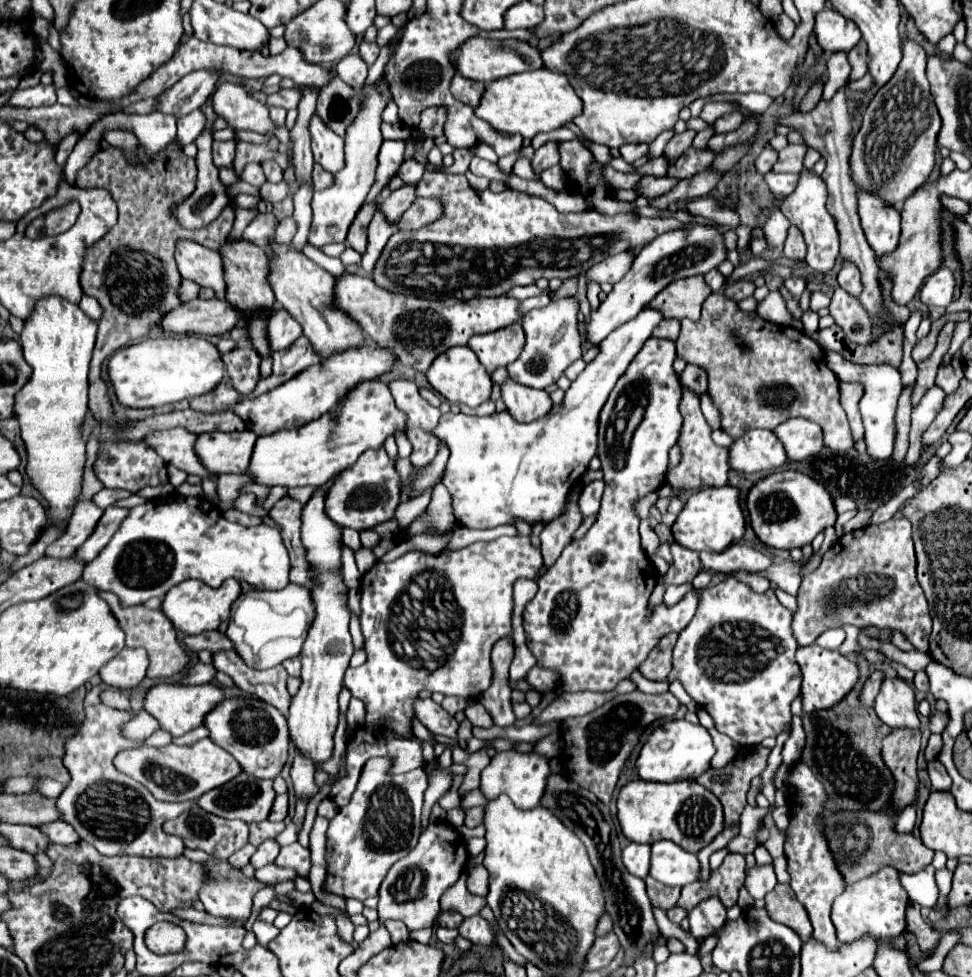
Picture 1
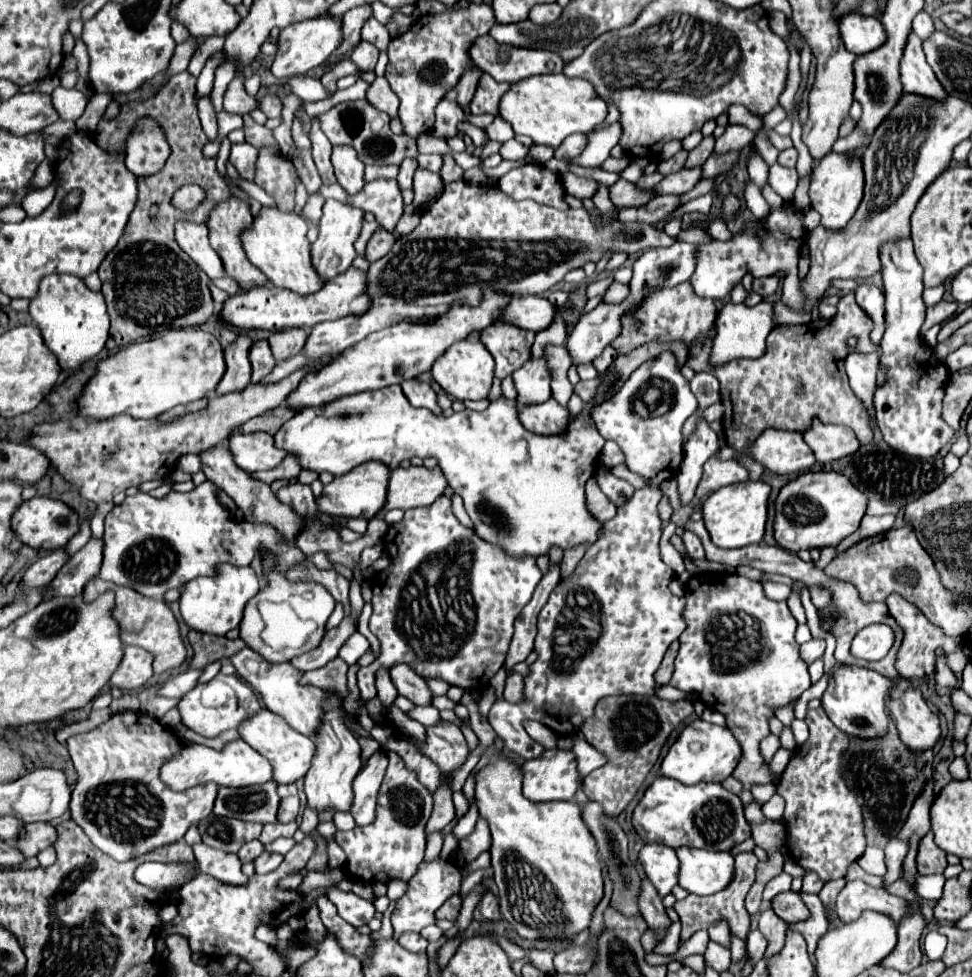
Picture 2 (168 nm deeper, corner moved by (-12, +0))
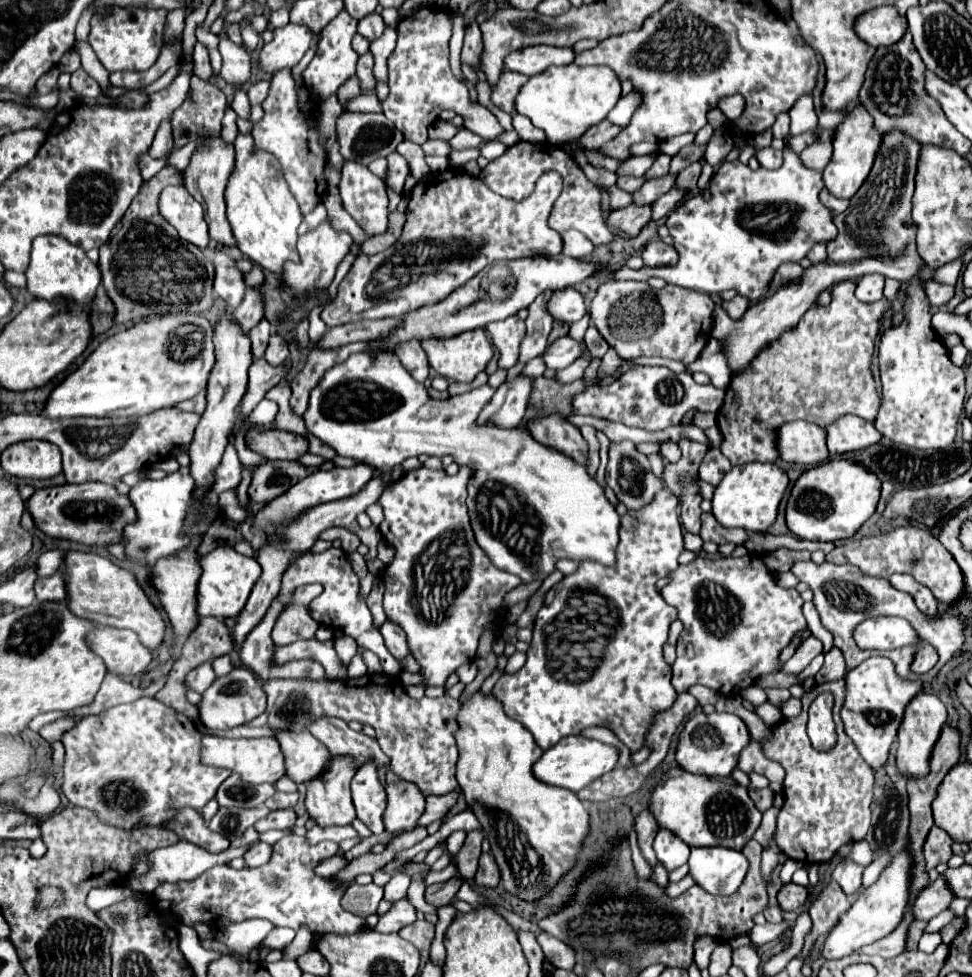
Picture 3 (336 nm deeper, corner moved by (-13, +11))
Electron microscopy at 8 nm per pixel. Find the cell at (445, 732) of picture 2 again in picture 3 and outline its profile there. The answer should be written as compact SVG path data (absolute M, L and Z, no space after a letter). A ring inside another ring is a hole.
M365 674L361 678L343 678L343 680L311 680L311 678L271 678L271 680L261 680L263 690L271 692L267 694L267 710L257 716L253 722L247 722L245 726L239 726L237 730L227 730L223 736L227 738L253 738L253 736L277 736L281 730L293 730L293 732L303 732L311 722L317 718L325 716L335 716L345 722L359 722L359 724L369 724L375 728L375 738L383 752L389 756L391 770L407 780L413 782L425 796L435 794L443 796L449 794L457 788L457 780L453 774L453 766L457 760L457 748L453 746L453 730L457 730L455 714L461 708L459 700L453 700L451 696L439 696L439 698L421 698L415 700L407 696L401 680L397 676L389 674Z

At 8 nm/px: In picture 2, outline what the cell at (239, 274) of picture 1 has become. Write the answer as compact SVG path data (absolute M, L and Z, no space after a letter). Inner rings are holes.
M230 197L228 201L222 201L222 203L210 213L210 221L208 221L210 243L212 243L214 251L220 255L226 273L238 283L240 289L264 287L264 285L268 283L266 275L264 275L260 269L256 269L256 267L248 261L248 257L246 257L246 253L244 253L244 249L242 249L240 235L242 235L242 231L246 231L246 229L252 225L252 219L254 219L254 217L252 217L252 213L250 213L250 209L248 209L248 203L246 203L246 201L240 201L240 199L236 199L236 197Z

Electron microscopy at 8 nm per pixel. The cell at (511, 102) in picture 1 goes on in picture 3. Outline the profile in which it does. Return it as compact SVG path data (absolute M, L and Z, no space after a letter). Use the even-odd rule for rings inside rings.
M553 66L545 74L531 76L517 96L515 110L545 132L551 144L581 138L591 126L601 122L621 98L621 80L609 66Z

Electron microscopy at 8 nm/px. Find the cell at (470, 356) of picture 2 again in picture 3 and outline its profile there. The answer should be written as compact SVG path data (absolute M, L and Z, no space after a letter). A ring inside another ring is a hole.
M483 328L467 330L465 334L457 334L453 338L425 338L421 344L429 356L429 366L449 382L471 382L493 358L493 346Z

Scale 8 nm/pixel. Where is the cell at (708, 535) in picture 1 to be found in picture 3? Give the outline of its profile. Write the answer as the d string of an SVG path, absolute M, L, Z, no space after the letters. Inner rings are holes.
M753 462L731 468L715 488L713 514L727 528L745 528L753 532L767 532L777 518L777 508L789 486L787 472L777 464Z

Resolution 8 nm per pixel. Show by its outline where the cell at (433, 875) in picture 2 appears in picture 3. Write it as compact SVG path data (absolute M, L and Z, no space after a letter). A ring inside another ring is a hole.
M403 898L395 902L387 914L379 916L379 922L371 926L371 930L393 934L393 932L399 932L403 926L407 926L409 922L415 922L415 906L407 898Z

